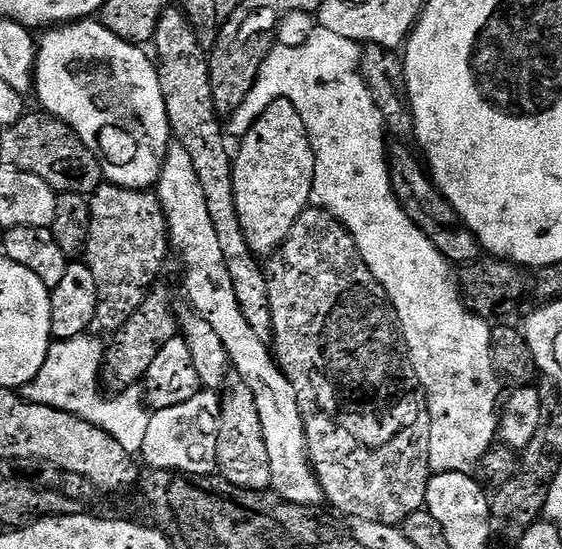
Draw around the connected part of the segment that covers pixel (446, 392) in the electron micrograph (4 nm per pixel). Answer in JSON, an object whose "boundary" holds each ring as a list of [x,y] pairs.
{"boundary":[[[323,27],[315,29],[312,37],[304,41],[304,45],[271,46],[258,74],[258,84],[250,90],[248,97],[244,97],[244,105],[240,105],[240,109],[229,115],[228,131],[235,137],[247,135],[258,120],[260,108],[272,105],[272,101],[277,99],[287,99],[292,101],[292,105],[296,105],[300,117],[304,117],[304,125],[310,130],[316,161],[310,202],[339,219],[356,241],[356,249],[360,249],[364,265],[372,269],[372,277],[380,281],[380,285],[388,293],[390,304],[398,313],[398,325],[402,329],[404,346],[418,386],[425,394],[426,391],[430,394],[427,399],[425,396],[424,407],[430,425],[428,457],[431,472],[470,473],[481,464],[498,434],[499,416],[496,412],[500,407],[500,379],[494,369],[494,359],[490,356],[492,327],[487,320],[475,315],[464,305],[460,283],[455,278],[455,268],[442,256],[440,249],[436,249],[436,245],[432,245],[432,241],[428,241],[428,237],[420,233],[420,229],[410,220],[408,213],[404,213],[400,201],[394,196],[390,184],[390,165],[386,162],[388,132],[386,124],[382,122],[380,109],[376,109],[376,101],[372,101],[372,93],[368,93],[368,85],[362,80],[361,62],[359,44],[348,37],[328,33],[328,29]]]}

